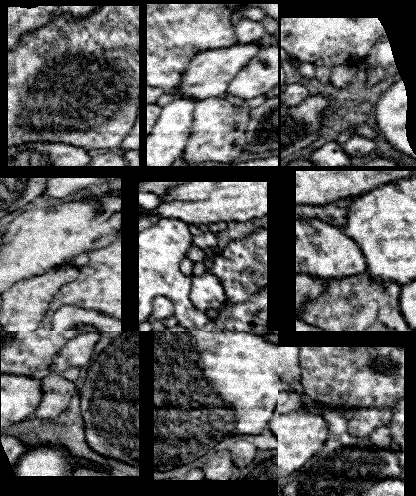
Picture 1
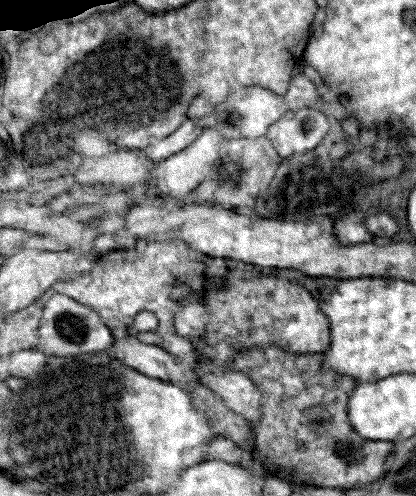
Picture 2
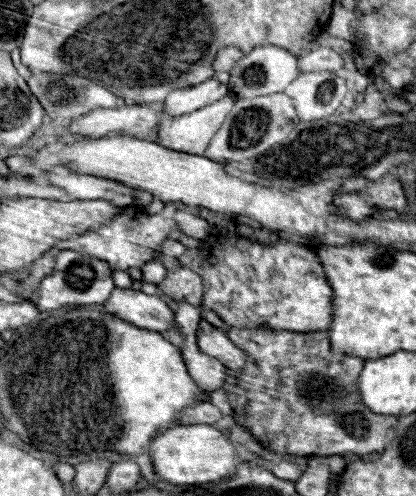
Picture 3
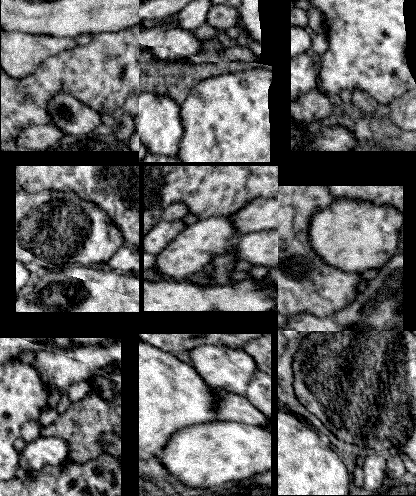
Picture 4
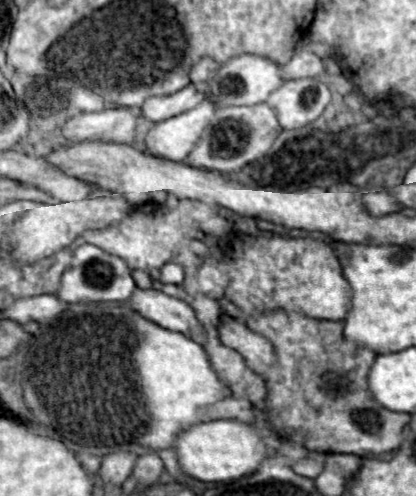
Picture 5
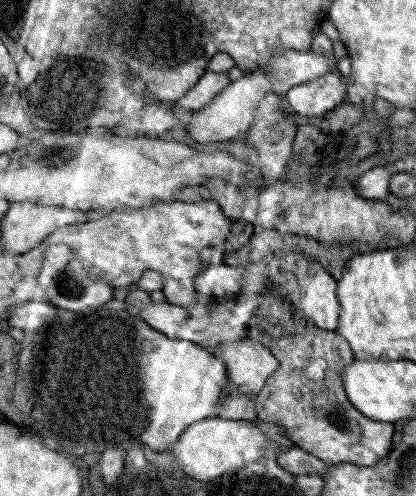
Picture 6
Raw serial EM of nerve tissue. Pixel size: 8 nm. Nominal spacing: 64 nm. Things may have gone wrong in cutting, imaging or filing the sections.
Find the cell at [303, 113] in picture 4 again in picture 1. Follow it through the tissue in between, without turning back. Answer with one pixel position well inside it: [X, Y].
[294, 94]

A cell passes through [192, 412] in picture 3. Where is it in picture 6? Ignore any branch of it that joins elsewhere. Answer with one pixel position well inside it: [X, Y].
[236, 407]

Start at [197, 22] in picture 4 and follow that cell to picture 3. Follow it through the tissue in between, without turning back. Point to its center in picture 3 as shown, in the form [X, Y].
[351, 207]

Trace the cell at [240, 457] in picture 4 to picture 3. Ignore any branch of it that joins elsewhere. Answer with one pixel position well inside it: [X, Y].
[184, 455]

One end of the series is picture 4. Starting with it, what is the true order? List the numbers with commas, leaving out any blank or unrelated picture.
4, 6, 1, 2, 5, 3

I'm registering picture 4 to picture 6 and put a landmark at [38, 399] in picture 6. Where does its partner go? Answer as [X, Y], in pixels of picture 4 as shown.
[311, 394]

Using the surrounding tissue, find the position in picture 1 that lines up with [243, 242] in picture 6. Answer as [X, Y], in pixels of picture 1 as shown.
[212, 243]

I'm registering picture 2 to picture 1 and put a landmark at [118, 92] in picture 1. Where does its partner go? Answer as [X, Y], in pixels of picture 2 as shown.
[169, 94]

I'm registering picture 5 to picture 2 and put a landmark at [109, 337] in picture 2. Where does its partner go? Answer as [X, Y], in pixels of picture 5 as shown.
[134, 288]

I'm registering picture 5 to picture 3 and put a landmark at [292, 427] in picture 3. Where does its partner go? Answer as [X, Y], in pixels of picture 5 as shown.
[310, 422]

